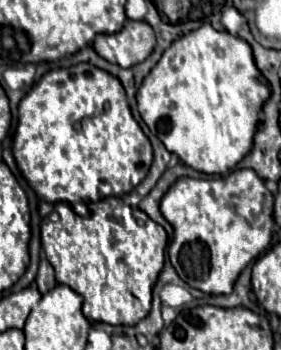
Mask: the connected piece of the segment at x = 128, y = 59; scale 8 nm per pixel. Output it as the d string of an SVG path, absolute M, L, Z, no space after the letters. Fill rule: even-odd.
M127 20L123 30L115 34L97 34L93 48L105 60L129 68L143 62L155 48L155 32L147 22Z

